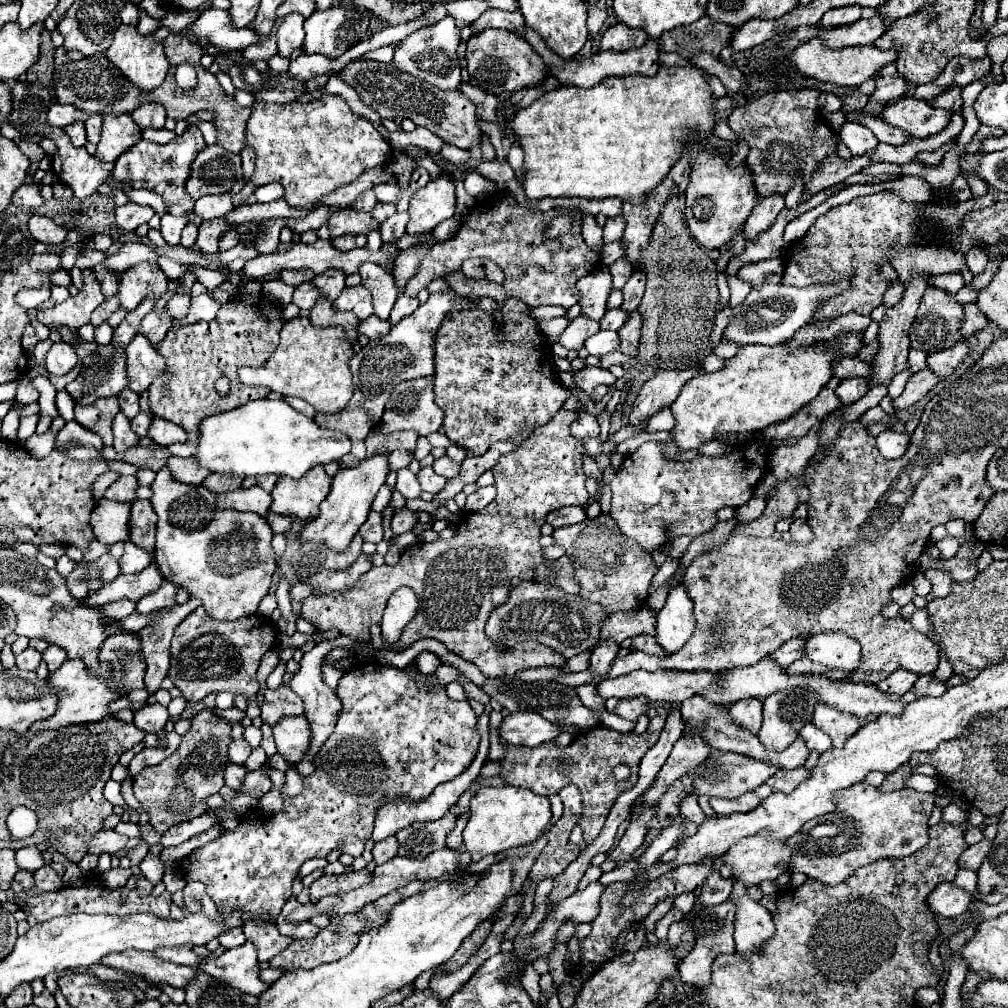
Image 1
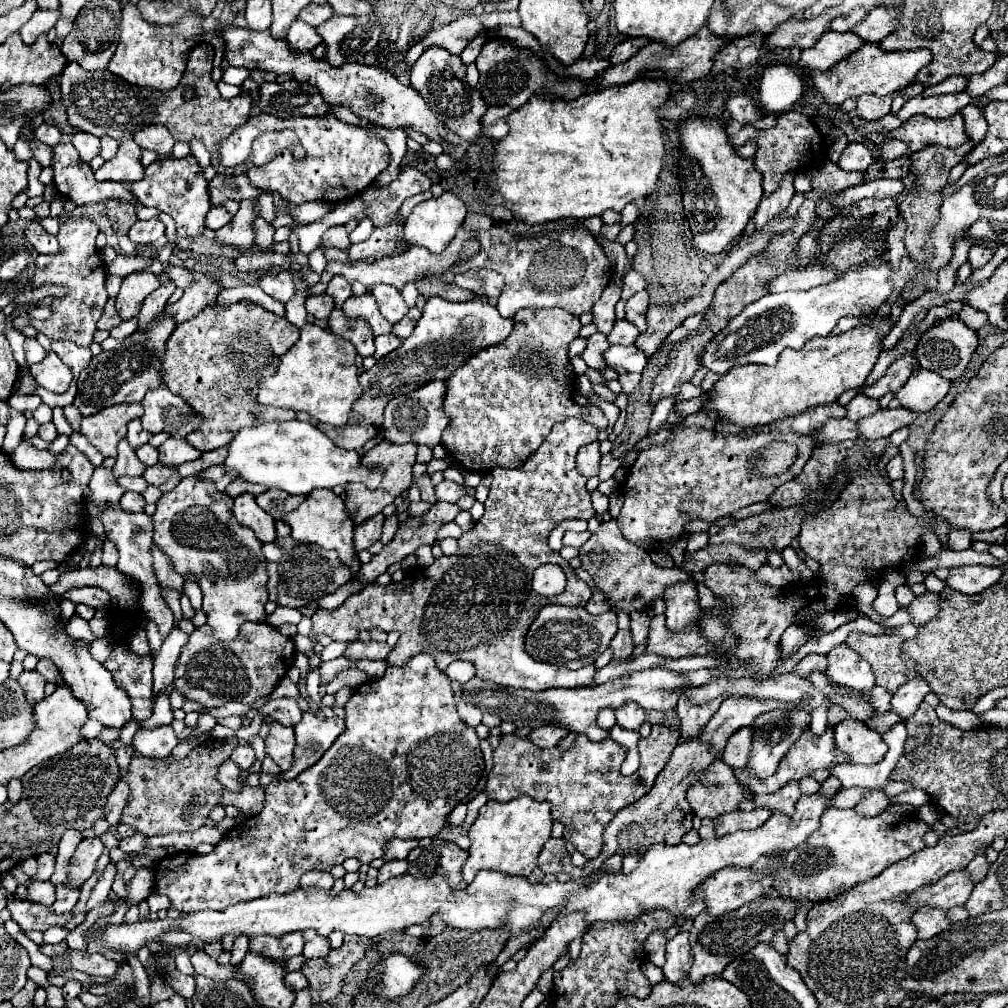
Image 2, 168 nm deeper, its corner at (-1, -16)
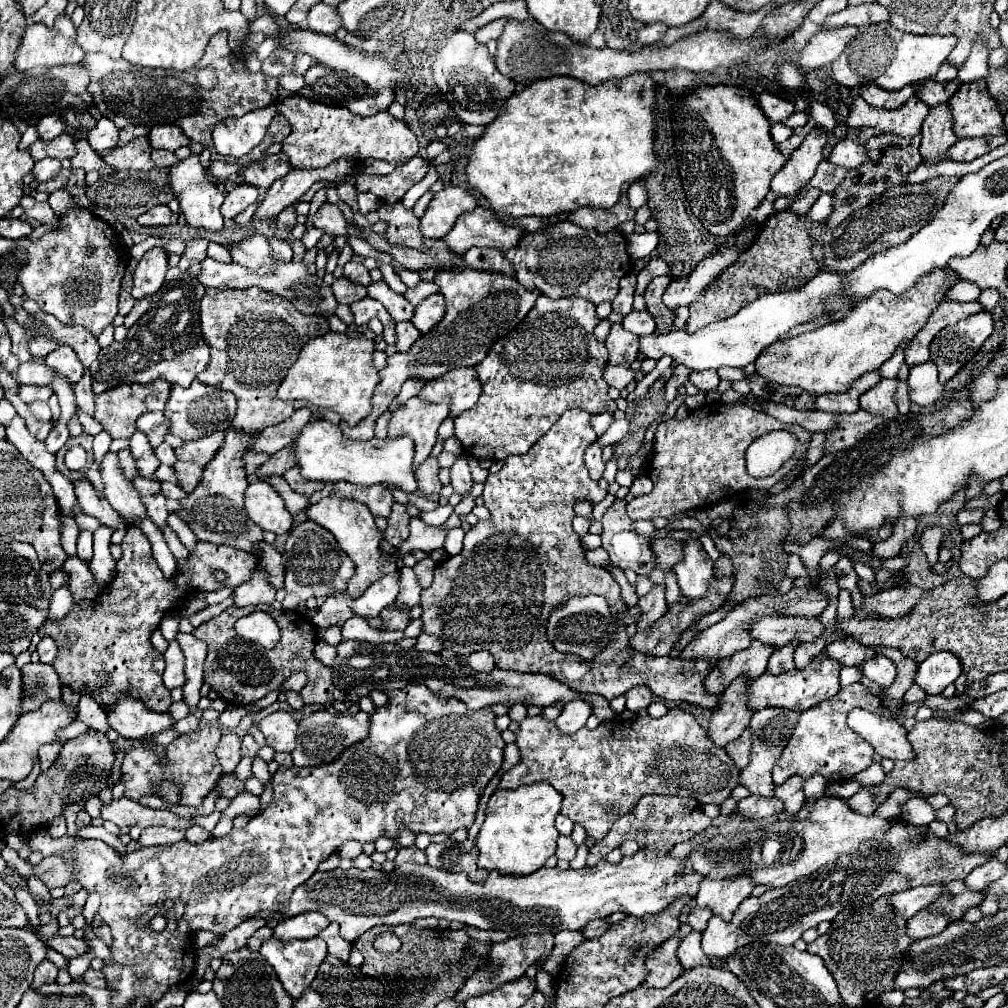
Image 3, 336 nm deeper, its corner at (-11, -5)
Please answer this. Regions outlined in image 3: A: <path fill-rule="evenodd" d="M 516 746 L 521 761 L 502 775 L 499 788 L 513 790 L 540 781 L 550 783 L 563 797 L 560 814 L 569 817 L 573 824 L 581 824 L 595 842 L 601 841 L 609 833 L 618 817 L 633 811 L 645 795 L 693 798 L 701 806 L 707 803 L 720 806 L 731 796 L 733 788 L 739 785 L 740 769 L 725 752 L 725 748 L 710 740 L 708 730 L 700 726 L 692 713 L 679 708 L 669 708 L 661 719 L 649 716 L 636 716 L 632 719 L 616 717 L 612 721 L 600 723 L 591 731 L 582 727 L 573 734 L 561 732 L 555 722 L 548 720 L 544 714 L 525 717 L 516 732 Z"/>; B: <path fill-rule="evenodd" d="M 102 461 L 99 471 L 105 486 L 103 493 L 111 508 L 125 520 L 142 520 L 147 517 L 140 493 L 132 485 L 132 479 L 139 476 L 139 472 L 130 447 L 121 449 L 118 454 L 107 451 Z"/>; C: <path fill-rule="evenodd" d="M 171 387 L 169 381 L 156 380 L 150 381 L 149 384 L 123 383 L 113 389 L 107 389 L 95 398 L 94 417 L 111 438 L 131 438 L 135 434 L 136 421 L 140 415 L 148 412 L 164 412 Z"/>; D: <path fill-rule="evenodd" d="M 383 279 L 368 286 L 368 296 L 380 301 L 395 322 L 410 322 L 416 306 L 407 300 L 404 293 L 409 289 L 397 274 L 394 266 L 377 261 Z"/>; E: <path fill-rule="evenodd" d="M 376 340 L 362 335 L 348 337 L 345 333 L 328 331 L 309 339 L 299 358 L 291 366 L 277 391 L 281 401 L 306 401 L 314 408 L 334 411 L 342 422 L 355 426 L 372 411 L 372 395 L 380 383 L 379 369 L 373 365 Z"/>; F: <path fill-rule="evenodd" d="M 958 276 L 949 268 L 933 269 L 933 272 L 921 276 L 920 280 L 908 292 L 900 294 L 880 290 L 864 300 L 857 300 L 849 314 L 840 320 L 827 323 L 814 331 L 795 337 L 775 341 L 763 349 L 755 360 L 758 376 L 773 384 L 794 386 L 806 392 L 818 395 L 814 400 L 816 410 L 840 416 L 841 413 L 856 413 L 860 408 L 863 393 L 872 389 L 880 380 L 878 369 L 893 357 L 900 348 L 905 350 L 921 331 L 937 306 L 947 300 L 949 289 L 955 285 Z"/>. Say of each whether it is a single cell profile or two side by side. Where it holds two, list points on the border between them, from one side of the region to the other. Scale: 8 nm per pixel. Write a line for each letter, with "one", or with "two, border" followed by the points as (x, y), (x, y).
A: one
B: two, border (118, 454), (120, 469), (131, 480)
C: one
D: two, border (381, 280), (384, 280), (396, 292), (403, 295)
E: one
F: two, border (877, 371), (865, 372), (848, 389), (840, 392), (825, 392), (818, 396)

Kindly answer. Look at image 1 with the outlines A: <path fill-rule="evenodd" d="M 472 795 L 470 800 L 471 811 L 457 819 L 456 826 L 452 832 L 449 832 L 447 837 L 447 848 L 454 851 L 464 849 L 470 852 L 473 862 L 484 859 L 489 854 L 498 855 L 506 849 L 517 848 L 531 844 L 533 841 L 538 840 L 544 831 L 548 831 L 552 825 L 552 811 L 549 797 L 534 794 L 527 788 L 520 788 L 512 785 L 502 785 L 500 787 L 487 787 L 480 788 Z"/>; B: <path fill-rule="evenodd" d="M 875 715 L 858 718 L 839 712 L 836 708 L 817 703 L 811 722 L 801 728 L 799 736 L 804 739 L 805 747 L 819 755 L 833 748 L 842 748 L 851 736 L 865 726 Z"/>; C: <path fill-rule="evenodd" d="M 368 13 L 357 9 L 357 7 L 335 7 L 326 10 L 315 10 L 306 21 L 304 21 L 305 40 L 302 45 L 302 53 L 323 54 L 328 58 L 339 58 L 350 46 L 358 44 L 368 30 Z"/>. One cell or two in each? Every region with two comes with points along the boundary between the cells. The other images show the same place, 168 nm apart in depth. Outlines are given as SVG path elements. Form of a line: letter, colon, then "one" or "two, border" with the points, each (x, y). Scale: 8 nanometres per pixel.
A: two, border (468, 814), (462, 833), (462, 847)
B: two, border (811, 722), (829, 737), (830, 743), (833, 746)
C: one

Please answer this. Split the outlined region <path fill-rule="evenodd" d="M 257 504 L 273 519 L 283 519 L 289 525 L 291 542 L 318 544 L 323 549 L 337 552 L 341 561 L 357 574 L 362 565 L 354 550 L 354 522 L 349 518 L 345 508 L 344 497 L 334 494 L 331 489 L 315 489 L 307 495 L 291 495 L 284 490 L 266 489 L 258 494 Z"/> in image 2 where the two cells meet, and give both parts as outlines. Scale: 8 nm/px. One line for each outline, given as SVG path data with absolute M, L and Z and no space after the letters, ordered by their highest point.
M315 489L305 495L305 501L288 512L282 519L289 525L291 542L303 542L318 544L323 549L332 549L337 552L341 561L351 568L352 573L357 574L362 565L358 554L354 550L354 522L349 518L345 508L344 497L334 494L331 489Z
M266 489L256 497L260 508L275 521L282 519L282 516L286 516L305 501L305 495L291 495L279 489Z

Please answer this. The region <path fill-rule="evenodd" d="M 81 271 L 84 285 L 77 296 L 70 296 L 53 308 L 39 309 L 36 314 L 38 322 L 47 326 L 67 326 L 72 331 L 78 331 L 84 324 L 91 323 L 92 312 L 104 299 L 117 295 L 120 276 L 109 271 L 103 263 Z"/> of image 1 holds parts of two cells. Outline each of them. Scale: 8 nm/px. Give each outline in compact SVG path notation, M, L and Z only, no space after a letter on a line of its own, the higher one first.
M103 263L97 264L97 266L94 266L91 270L93 270L94 275L100 281L100 287L102 293L104 293L105 299L117 295L119 275L109 271L107 266L103 265Z
M93 270L81 271L84 285L82 290L78 290L77 296L70 296L53 308L39 309L36 314L38 322L47 326L67 326L72 331L78 331L84 324L91 323L92 312L104 302L105 296Z

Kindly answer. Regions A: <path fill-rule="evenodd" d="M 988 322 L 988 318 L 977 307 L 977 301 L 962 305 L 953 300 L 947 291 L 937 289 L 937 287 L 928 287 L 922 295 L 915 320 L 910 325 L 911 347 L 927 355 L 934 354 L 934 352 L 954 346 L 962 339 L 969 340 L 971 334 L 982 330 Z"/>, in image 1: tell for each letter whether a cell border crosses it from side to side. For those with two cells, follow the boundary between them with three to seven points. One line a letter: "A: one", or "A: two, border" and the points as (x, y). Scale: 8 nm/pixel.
A: two, border (963, 305), (963, 320), (960, 329), (963, 338)

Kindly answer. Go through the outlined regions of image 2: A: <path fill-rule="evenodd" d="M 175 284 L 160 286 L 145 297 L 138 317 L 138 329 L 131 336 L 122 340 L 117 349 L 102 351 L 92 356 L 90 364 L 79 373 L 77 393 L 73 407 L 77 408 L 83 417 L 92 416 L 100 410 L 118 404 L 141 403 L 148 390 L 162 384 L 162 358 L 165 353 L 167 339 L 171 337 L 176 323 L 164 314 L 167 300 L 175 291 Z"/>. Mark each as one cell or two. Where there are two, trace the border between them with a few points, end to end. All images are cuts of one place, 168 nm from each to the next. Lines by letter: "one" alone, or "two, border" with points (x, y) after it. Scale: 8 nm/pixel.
A: two, border (163, 314), (160, 314), (147, 328), (138, 330)

